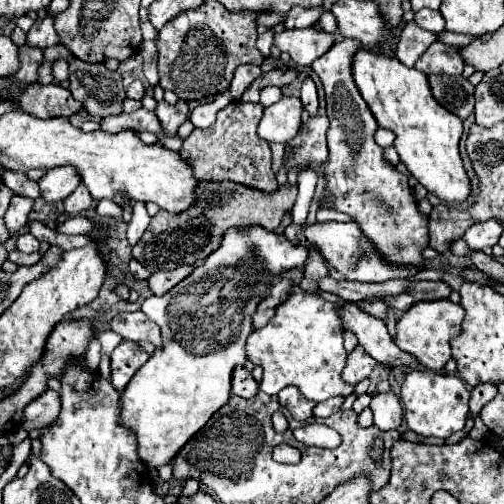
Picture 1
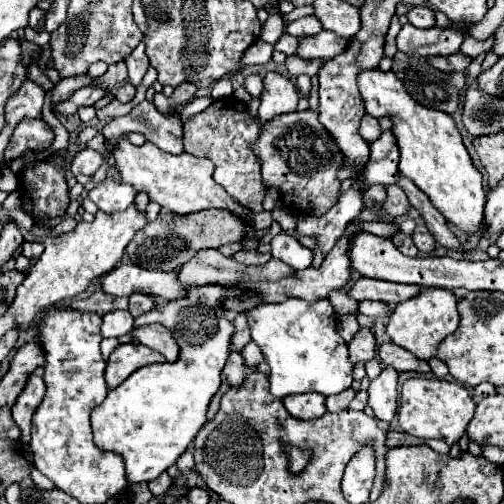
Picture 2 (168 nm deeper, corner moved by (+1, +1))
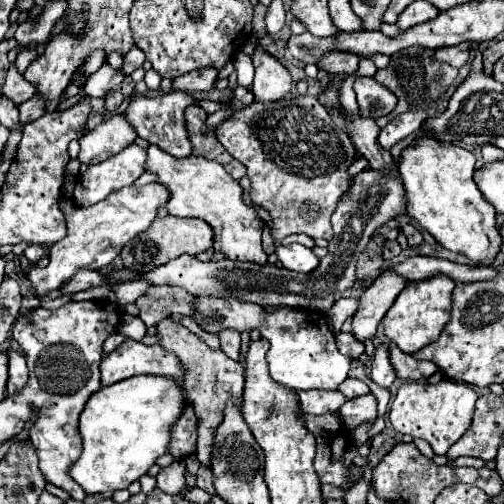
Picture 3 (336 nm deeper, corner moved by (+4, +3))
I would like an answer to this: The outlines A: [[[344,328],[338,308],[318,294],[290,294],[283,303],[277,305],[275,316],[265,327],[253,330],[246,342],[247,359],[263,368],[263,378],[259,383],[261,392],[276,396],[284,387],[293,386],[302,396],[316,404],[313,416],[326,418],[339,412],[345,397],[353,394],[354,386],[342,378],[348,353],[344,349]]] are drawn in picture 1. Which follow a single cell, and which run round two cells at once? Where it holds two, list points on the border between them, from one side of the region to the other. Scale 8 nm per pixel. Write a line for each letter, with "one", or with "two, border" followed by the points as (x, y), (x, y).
A: two, border (344, 397), (342, 395), (330, 396), (316, 404)

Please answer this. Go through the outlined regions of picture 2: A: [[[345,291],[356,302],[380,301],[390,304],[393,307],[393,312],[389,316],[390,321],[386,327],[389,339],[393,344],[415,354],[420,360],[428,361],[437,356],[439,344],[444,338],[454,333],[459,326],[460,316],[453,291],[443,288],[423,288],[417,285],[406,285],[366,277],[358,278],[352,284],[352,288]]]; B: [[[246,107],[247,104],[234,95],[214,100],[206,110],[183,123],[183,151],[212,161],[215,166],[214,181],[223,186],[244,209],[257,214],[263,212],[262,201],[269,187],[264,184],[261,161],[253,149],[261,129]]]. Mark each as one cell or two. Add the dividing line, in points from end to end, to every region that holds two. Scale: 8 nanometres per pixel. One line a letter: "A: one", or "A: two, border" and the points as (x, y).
A: two, border (423, 288), (417, 294), (400, 301), (394, 307)
B: one

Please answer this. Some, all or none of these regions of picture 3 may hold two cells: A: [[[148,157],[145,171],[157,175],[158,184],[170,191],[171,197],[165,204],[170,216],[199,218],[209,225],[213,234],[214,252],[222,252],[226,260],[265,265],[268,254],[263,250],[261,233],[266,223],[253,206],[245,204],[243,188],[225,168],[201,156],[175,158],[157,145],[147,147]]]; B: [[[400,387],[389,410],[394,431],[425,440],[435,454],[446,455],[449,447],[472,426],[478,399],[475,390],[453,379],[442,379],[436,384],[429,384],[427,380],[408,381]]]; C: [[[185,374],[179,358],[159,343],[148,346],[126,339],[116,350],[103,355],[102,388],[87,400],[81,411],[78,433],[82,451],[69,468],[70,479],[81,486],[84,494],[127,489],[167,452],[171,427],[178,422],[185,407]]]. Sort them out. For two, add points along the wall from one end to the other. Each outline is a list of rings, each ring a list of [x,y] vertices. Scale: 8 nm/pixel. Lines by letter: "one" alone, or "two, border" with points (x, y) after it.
A: one
B: one
C: two, border (182, 382), (172, 377), (139, 374), (126, 377), (108, 386), (102, 386)

